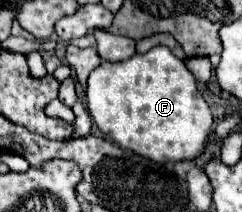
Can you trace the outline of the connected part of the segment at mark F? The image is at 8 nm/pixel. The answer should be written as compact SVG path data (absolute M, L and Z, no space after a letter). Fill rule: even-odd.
M167 46L125 62L103 62L87 80L85 98L93 122L107 138L155 164L189 162L205 152L213 124L211 108L197 90L193 74Z

